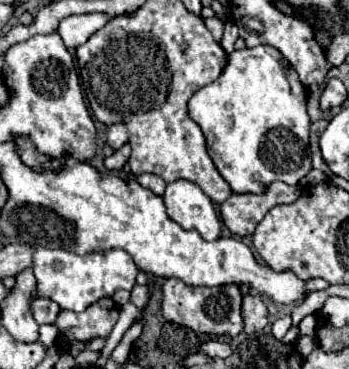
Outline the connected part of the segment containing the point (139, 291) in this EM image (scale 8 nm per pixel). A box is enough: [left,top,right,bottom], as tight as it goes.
[130,284,148,310]

